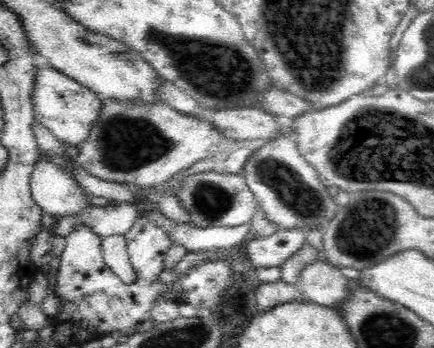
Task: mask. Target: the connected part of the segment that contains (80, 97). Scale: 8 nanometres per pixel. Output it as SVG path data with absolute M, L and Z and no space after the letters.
M50 65L37 69L32 100L35 121L47 127L58 141L72 147L78 147L88 139L92 125L100 117L103 103L93 89L74 81Z

